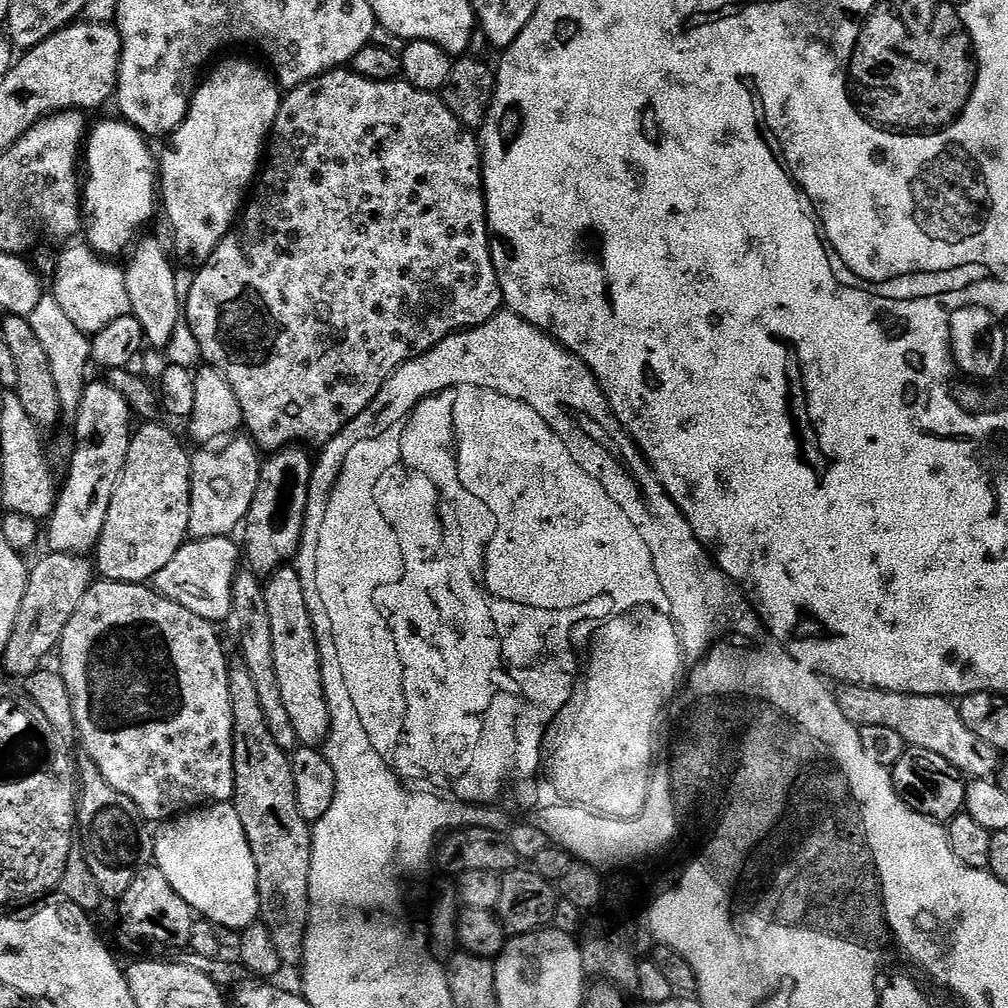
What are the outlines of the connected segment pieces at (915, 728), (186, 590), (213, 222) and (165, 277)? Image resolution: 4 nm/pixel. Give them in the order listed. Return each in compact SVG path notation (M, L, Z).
M845 684L839 690L841 692L835 693L836 705L853 724L882 726L894 730L904 739L905 745L946 758L946 762L954 765L965 777L988 776L1000 764L1001 757L996 749L990 747L985 740L979 740L965 726L960 717L959 707L951 699L887 692L881 688L867 688L861 684Z
M215 536L205 540L193 539L186 542L158 570L154 577L155 591L175 604L186 606L194 614L198 614L205 622L217 622L233 615L232 584L236 578L239 560L242 560L242 552L235 539L226 536Z
M248 60L222 61L205 80L203 77L197 83L188 101L184 120L171 133L172 145L161 156L159 153L158 194L162 199L162 212L164 208L168 224L172 227L172 236L176 239L176 252L184 260L203 262L211 256L212 251L220 245L220 239L228 235L237 223L246 193L257 179L266 152L266 141L272 125L276 123L282 99L281 89L275 79L261 68Z
M142 240L131 249L132 261L126 264L126 294L130 294L131 315L142 326L144 340L160 350L170 344L178 331L176 319L182 316L182 296L176 293L176 272L163 246L152 240Z

